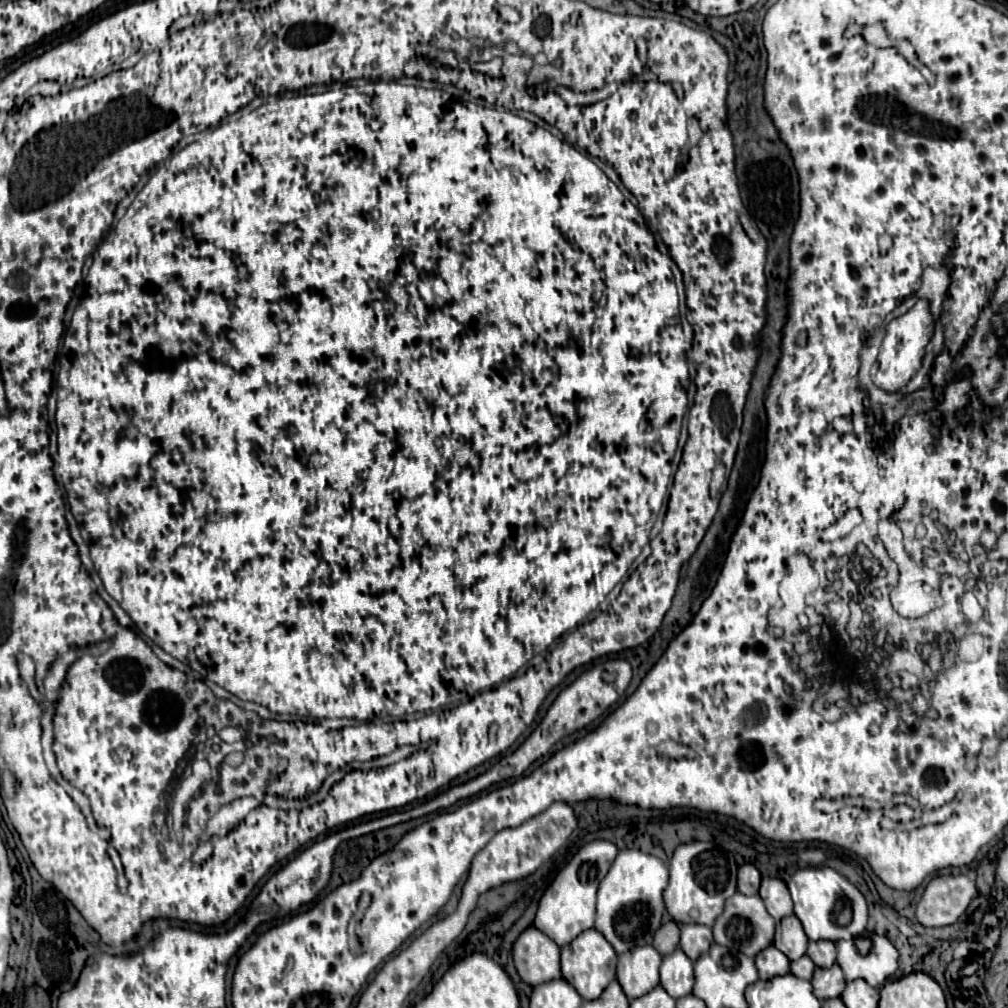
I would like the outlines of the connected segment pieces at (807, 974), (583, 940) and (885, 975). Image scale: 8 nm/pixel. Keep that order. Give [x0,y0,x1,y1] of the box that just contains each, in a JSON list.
[[791,956,815,980],[561,930,617,1000],[837,932,899,988]]

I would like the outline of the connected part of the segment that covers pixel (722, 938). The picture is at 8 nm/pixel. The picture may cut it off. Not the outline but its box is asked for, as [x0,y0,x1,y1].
[713,892,775,958]

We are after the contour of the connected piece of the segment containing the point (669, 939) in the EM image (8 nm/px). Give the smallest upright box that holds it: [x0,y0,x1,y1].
[653,920,679,956]

